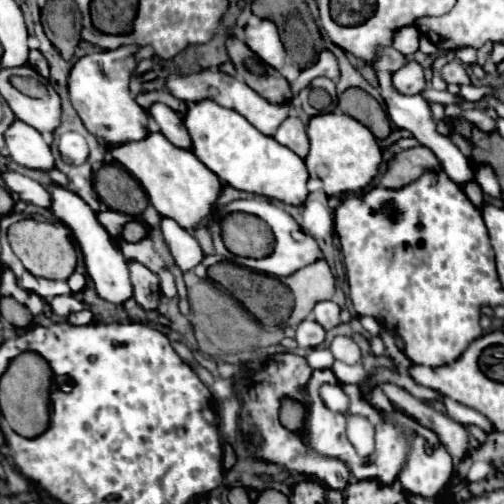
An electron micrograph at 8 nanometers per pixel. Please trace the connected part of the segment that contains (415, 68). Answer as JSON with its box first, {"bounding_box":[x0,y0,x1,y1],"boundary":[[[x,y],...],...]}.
{"bounding_box":[393,61,427,95],"boundary":[[[409,61],[403,69],[393,73],[393,89],[401,95],[417,95],[427,87],[423,77],[423,67],[415,61]]]}

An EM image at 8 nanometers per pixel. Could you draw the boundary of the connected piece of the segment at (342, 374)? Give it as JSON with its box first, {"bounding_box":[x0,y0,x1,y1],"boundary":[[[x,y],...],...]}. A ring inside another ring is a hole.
{"bounding_box":[331,361,367,383],"boundary":[[[335,361],[331,371],[337,375],[339,383],[363,383],[367,379],[367,371],[363,367],[363,363],[355,363],[355,365],[347,365],[341,361]]]}

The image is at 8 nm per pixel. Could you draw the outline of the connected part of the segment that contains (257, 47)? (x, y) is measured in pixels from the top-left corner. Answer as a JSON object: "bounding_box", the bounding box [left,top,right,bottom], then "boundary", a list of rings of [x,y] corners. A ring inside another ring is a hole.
{"bounding_box":[245,21,285,69],"boundary":[[[261,21],[257,27],[247,25],[245,37],[245,45],[265,63],[269,63],[275,69],[281,69],[285,65],[285,49],[279,39],[277,27],[271,21]]]}

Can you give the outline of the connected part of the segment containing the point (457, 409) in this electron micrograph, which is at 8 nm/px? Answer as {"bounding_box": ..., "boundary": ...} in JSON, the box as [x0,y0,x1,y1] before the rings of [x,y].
{"bounding_box":[441,395,493,433],"boundary":[[[441,395],[441,401],[443,401],[443,405],[445,405],[447,415],[449,415],[453,421],[457,421],[457,423],[461,423],[461,425],[465,425],[465,427],[467,427],[467,425],[477,425],[477,427],[481,427],[485,433],[493,431],[491,421],[489,421],[485,415],[481,415],[479,411],[475,411],[475,409],[471,409],[471,407],[467,407],[467,405],[461,405],[461,403],[453,401],[453,399],[449,399],[447,395]]]}

